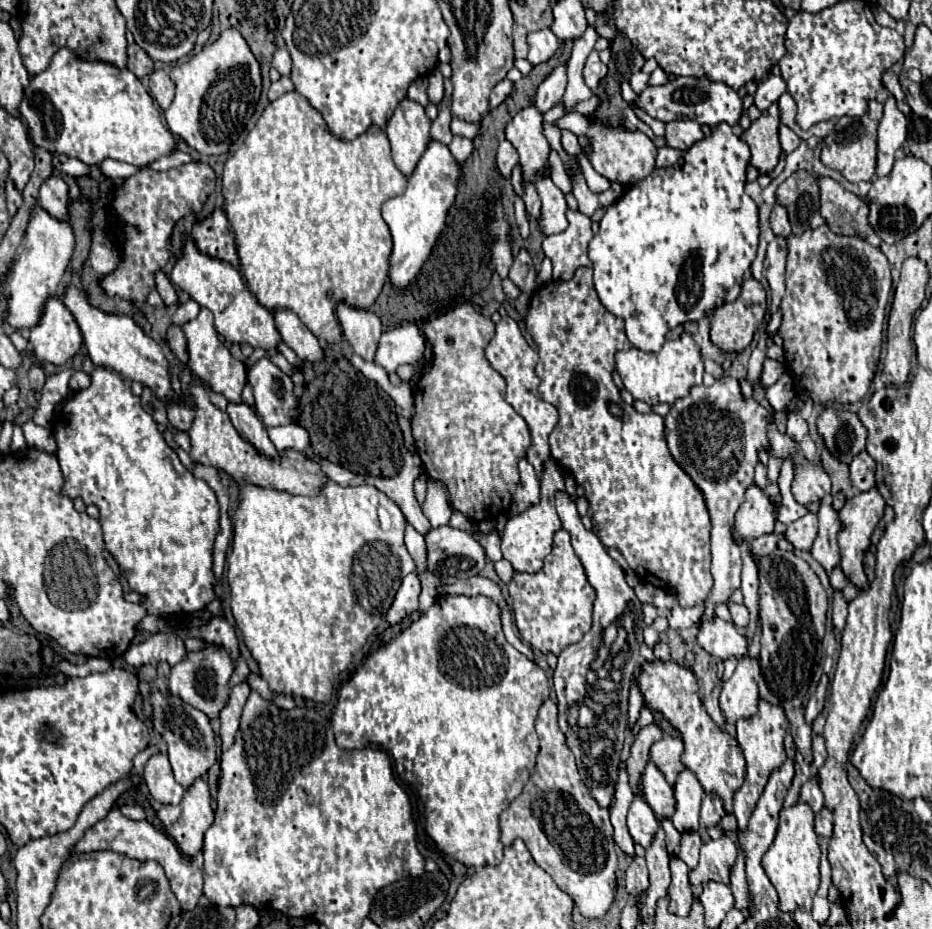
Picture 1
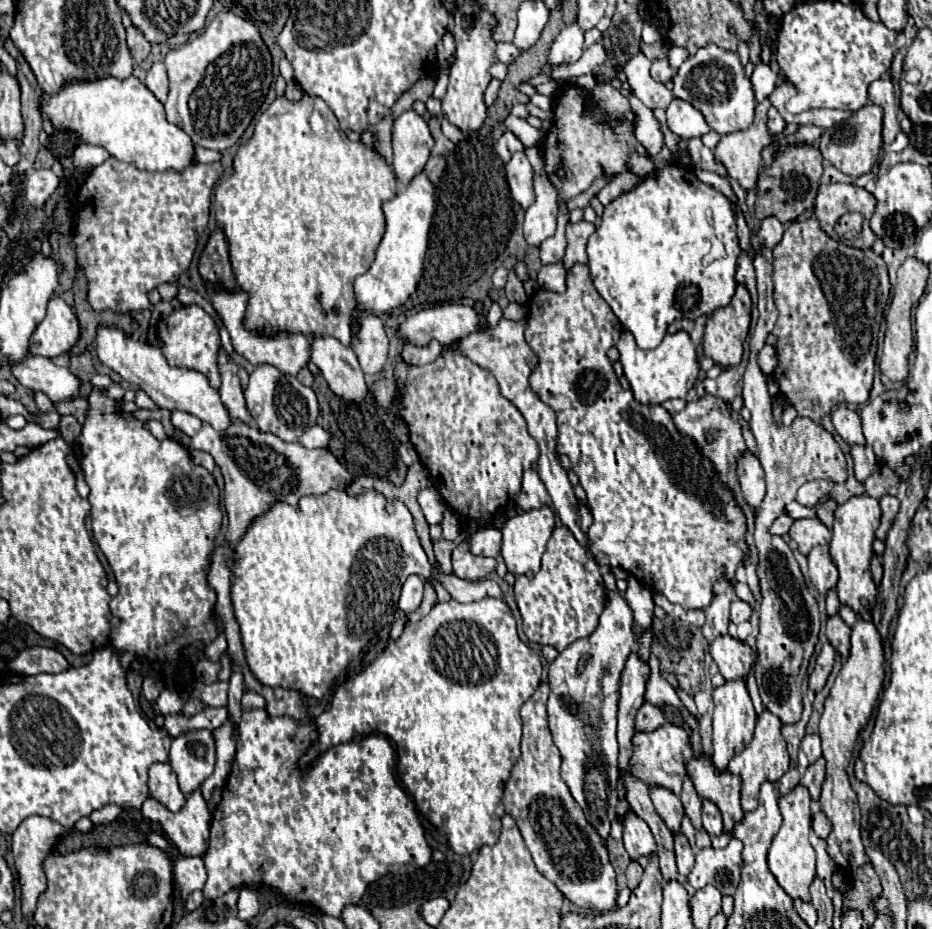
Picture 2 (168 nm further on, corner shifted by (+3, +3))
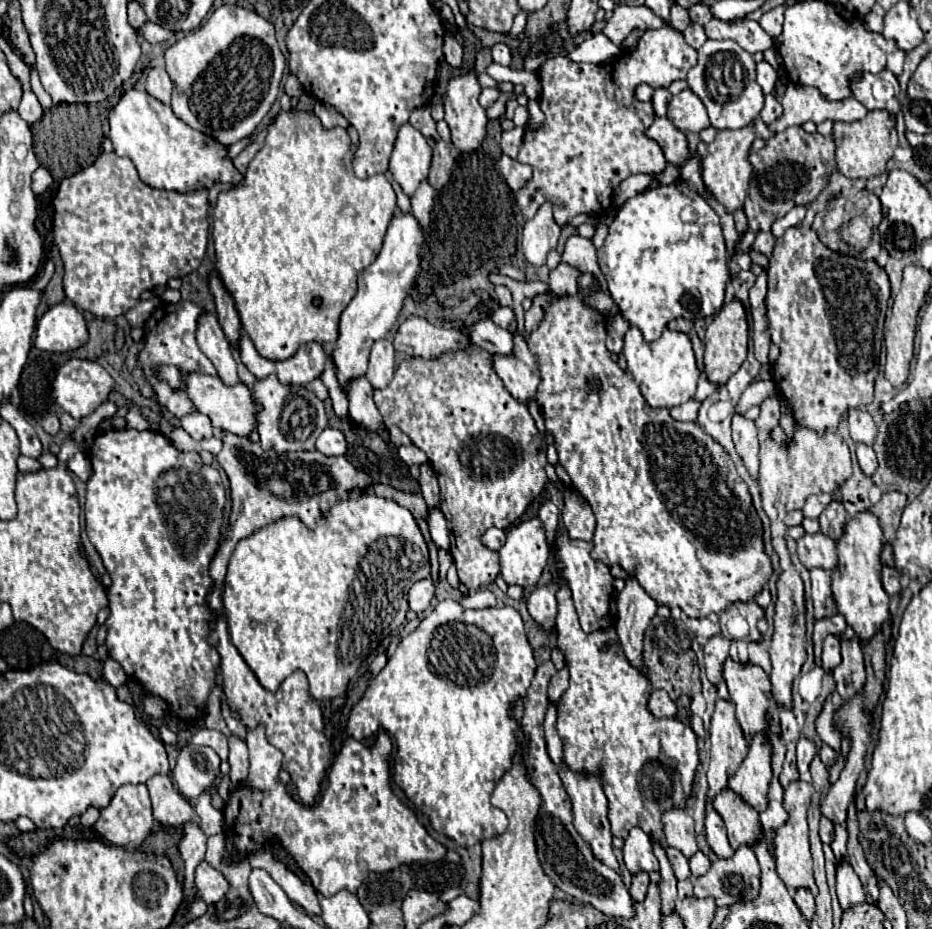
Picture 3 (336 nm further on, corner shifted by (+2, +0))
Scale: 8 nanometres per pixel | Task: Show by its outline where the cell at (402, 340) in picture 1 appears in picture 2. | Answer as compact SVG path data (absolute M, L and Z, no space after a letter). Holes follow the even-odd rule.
M439 304L409 316L401 326L403 342L413 340L413 344L427 344L429 340L439 340L449 346L463 336L487 330L487 318L477 314L471 306L463 304Z

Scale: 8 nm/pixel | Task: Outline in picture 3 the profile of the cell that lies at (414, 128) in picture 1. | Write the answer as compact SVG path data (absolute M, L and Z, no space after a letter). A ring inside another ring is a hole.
M404 123L398 129L394 151L390 157L390 171L394 171L396 183L410 197L422 179L428 175L432 159L432 147L426 137L414 129L410 123Z

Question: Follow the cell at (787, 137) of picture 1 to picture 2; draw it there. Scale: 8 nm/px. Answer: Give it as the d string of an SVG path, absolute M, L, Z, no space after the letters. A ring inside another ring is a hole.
M771 106L769 110L767 110L767 128L769 128L769 132L773 132L773 134L777 134L777 132L781 132L783 128L785 128L785 120L781 118L781 114L777 112L777 108L775 106Z

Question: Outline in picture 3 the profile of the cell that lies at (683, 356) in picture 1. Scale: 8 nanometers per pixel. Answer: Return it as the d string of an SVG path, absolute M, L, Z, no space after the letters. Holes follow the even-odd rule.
M630 327L624 337L624 357L628 361L628 371L634 375L642 397L650 407L676 407L686 403L696 393L696 383L700 371L696 369L696 359L692 353L692 343L686 333L666 329L660 339L646 343L640 329Z

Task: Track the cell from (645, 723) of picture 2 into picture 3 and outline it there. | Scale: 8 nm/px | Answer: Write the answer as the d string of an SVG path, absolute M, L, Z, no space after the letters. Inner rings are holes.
M662 689L660 691L652 691L652 695L648 699L648 707L650 707L650 711L652 711L652 715L656 719L666 719L666 717L674 717L676 715L674 701Z

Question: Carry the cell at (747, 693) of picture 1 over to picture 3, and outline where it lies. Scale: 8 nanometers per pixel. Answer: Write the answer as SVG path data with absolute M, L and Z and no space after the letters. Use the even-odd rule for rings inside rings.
M726 699L716 701L716 709L710 725L710 769L708 769L708 801L714 799L734 775L738 765L748 753L748 737L738 725L734 703Z

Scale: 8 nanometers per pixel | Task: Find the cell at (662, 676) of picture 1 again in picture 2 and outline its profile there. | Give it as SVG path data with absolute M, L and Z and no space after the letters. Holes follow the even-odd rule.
M693 758L687 764L687 774L691 776L695 790L701 798L715 802L715 806L723 814L725 832L733 834L733 826L743 820L743 808L739 804L739 792L741 792L741 778L731 772L717 772L713 768L713 762L703 758Z

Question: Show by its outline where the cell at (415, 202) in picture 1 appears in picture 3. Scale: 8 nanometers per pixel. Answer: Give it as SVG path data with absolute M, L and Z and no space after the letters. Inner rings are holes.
M396 211L396 215L390 219L382 251L370 267L358 273L358 291L340 317L340 337L332 357L336 363L336 377L342 387L346 387L352 377L366 373L372 343L376 339L384 339L394 327L402 303L408 297L410 287L416 283L422 261L422 245L424 229L420 221L412 213Z

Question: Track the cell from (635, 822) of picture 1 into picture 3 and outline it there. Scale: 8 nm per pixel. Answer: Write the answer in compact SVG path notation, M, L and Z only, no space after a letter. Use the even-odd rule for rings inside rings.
M640 827L630 829L630 835L626 837L622 851L624 863L632 875L638 871L658 871L658 859L652 853L650 835L646 835Z

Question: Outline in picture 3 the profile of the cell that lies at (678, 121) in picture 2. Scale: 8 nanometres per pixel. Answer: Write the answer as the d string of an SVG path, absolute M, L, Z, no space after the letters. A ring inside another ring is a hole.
M684 89L682 93L672 97L666 117L680 131L700 133L702 129L710 127L710 121L708 121L708 115L706 115L706 107L702 105L702 101L690 89Z

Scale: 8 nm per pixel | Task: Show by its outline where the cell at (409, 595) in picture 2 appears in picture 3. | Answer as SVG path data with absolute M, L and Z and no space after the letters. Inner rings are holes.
M422 579L422 581L414 583L410 593L408 593L410 609L416 611L416 613L424 613L430 607L432 597L434 597L434 583L432 583L432 579Z

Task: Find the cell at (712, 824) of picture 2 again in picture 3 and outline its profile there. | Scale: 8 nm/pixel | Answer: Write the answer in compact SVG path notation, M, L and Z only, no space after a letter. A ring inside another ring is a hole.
M708 807L708 811L706 811L706 839L718 857L730 857L734 853L734 849L730 847L728 837L726 837L724 821L712 807Z

